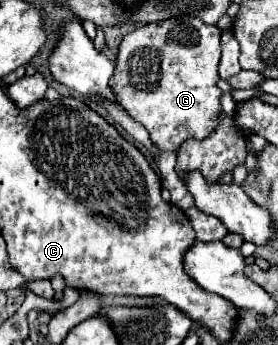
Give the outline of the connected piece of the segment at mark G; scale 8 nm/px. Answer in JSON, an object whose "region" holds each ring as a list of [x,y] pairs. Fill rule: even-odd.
{"region":[[[178,17],[142,25],[122,39],[112,83],[114,93],[130,117],[148,129],[152,143],[162,151],[178,151],[186,139],[206,139],[218,127],[222,113],[222,89],[216,85],[220,79],[220,35],[222,31],[216,25],[206,25],[198,17]]]}

